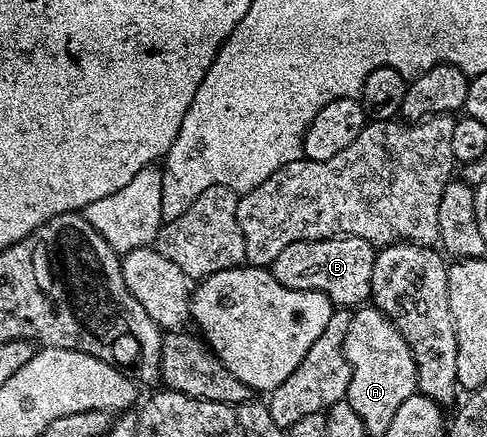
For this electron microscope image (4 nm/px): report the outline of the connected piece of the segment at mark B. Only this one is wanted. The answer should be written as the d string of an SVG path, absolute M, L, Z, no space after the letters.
M327 237L325 241L295 241L271 263L272 274L282 287L313 289L325 293L336 307L360 307L371 298L377 250L366 239Z

